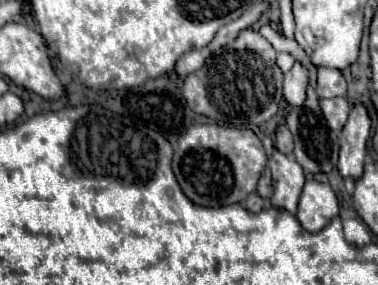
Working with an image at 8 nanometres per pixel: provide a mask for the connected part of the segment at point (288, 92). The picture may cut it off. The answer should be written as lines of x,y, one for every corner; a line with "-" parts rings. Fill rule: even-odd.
296,61
294,67
288,73
284,73
284,99
294,107
302,105
306,99
308,81
310,81
308,69
300,61

